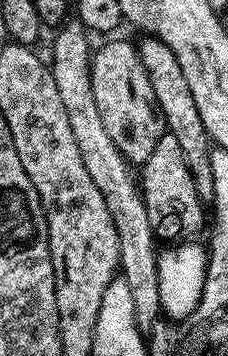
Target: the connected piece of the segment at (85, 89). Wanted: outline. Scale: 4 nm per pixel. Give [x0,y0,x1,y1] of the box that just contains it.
[49,17,160,334]

